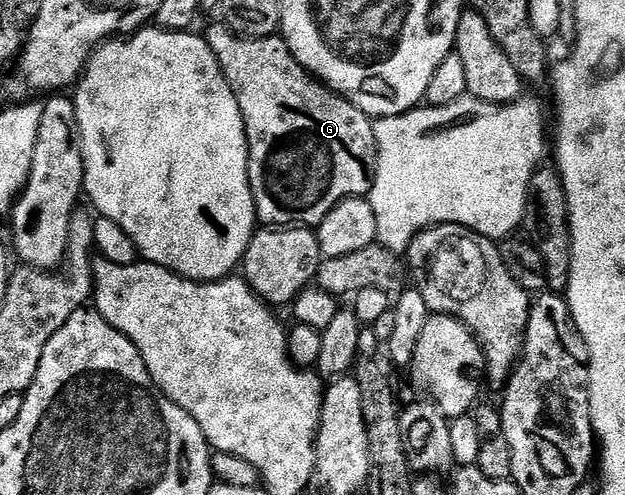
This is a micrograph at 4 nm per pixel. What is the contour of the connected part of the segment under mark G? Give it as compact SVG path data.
M213 23L209 27L207 42L215 53L225 79L233 87L235 97L241 106L245 118L245 132L249 138L249 181L253 184L253 202L257 205L257 217L265 225L319 225L335 209L342 199L368 196L373 190L373 177L377 169L377 138L373 132L374 120L355 104L349 102L344 95L338 95L326 84L318 81L301 66L289 44L281 37L246 37L244 34L232 35L221 23Z

